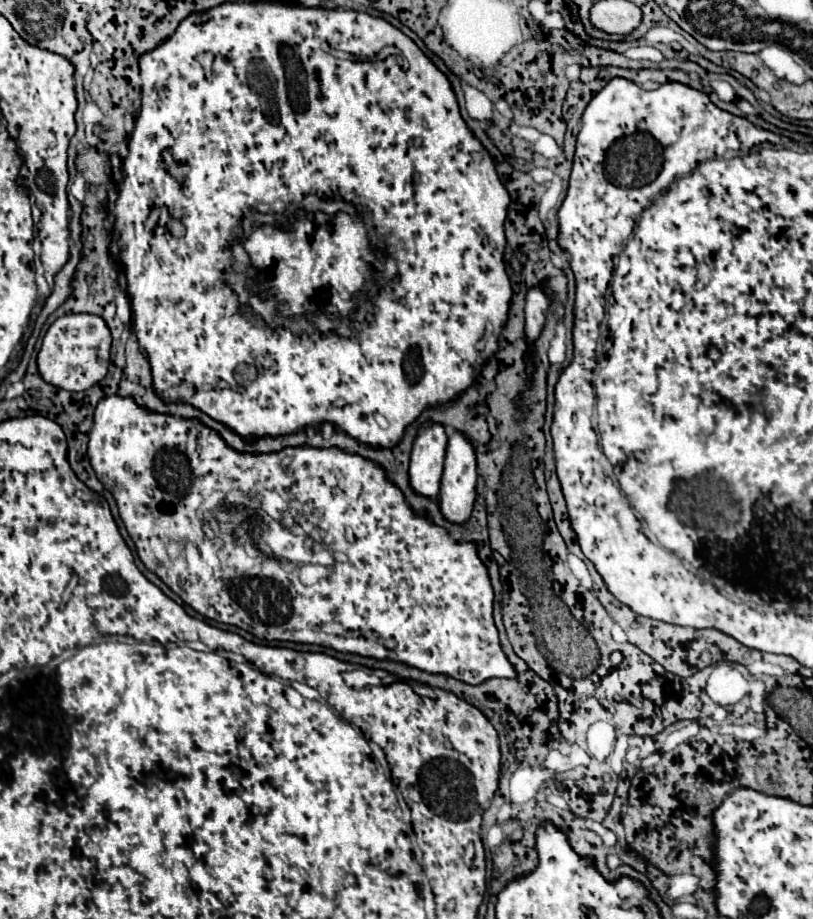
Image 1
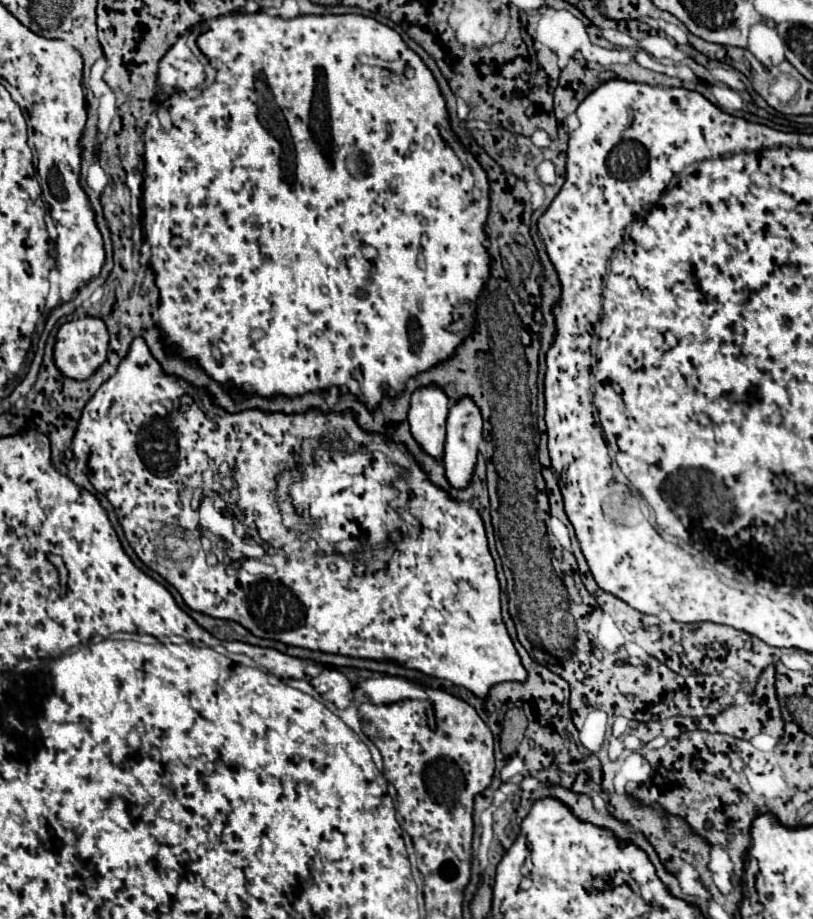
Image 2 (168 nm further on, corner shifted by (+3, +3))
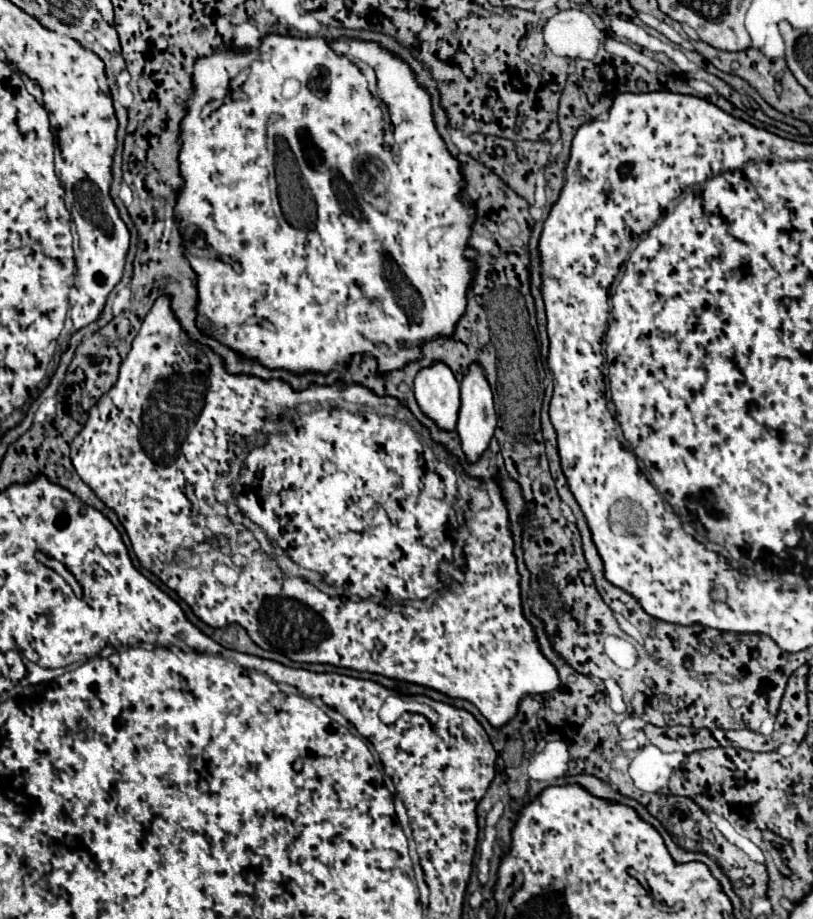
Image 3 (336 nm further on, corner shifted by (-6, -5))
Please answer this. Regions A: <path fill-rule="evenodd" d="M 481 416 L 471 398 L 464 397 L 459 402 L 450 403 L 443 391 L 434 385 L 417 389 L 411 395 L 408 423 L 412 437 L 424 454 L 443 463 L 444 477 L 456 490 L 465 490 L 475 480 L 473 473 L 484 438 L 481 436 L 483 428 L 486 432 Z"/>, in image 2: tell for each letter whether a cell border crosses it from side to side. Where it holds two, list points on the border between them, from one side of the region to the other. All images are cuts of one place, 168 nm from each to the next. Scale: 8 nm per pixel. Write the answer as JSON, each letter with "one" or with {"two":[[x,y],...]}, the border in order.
{"A":{"two":[[450,403],[445,421],[442,461]]}}

